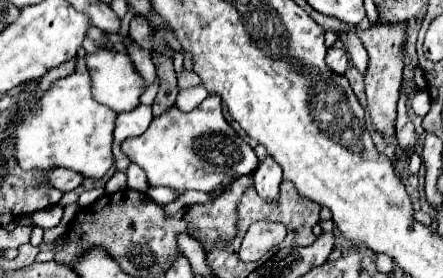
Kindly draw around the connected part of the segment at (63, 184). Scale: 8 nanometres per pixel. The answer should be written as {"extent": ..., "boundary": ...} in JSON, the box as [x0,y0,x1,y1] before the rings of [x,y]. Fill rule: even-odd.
{"extent":[42,168,82,192],"boundary":[[[60,168],[60,170],[48,172],[46,180],[42,184],[48,184],[48,186],[60,190],[60,192],[70,192],[76,186],[80,186],[80,182],[82,182],[80,174],[74,174],[72,170],[66,170],[66,168]]]}

